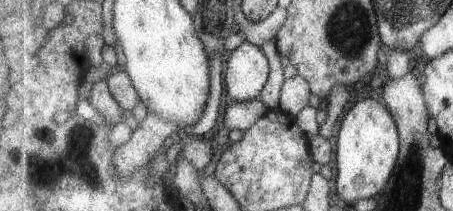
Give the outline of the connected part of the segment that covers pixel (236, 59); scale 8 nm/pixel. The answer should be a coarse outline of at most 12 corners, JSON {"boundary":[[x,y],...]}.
{"boundary":[[246,41],[229,58],[232,102],[260,99],[270,60]]}

